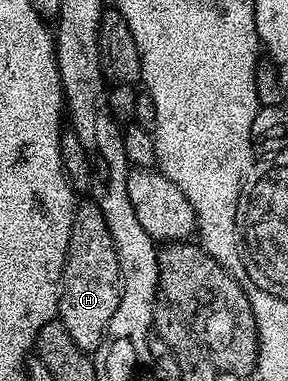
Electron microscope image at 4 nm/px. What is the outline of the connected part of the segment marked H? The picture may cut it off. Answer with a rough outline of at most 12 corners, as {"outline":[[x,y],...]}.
{"outline":[[78,204],[59,320],[93,351],[119,307],[107,219]]}

